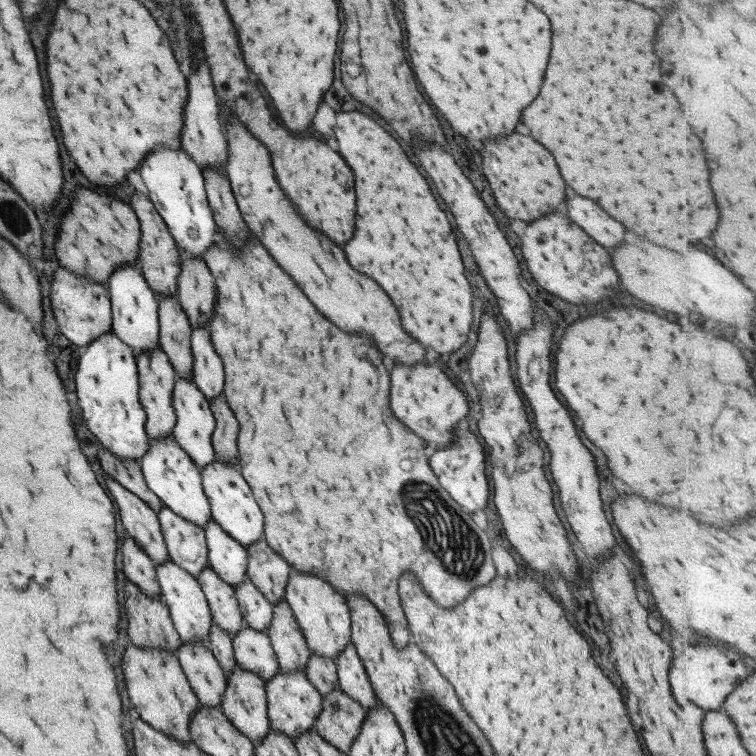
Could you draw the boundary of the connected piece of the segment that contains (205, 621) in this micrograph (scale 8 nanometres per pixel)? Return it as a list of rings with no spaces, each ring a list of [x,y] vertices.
[[[172,560],[156,564],[155,567],[164,604],[168,607],[174,628],[180,635],[181,641],[190,643],[202,640],[203,643],[211,631],[213,618],[199,582],[190,573],[174,564]]]

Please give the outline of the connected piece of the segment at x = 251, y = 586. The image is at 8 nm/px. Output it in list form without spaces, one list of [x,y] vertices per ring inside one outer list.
[[[246,577],[235,589],[244,622],[258,632],[269,630],[273,619],[273,604],[258,590],[258,587]]]

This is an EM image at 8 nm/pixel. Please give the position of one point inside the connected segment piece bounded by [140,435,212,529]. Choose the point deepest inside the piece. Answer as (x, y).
(169, 472)

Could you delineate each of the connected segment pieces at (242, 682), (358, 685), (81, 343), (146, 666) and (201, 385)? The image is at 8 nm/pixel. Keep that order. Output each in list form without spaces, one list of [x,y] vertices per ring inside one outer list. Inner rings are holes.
[[[238,665],[226,678],[227,687],[220,709],[246,738],[259,744],[270,729],[266,682]]]
[[[349,642],[347,647],[335,660],[337,664],[337,677],[339,688],[360,706],[368,709],[377,706],[377,698],[371,687],[363,662],[357,655],[356,647]]]
[[[60,266],[51,279],[50,290],[52,312],[60,332],[72,344],[84,349],[90,341],[111,332],[113,318],[106,284],[85,276],[78,276],[76,272],[70,272],[69,269]]]
[[[134,644],[124,650],[122,668],[126,674],[126,690],[134,706],[134,715],[174,740],[191,742],[190,721],[202,706],[182,670],[176,653],[165,648],[141,648]]]
[[[209,324],[197,326],[191,334],[191,350],[193,353],[193,373],[191,378],[198,390],[212,401],[222,394],[224,388],[223,362],[218,357],[211,341]]]

